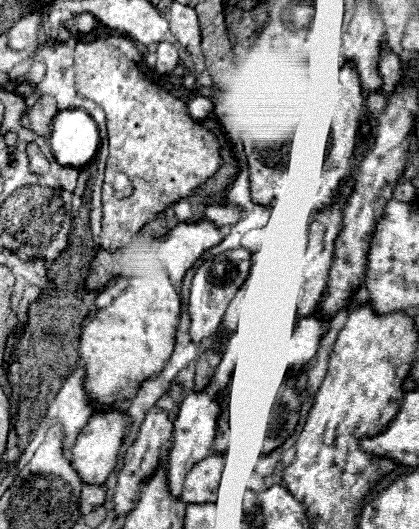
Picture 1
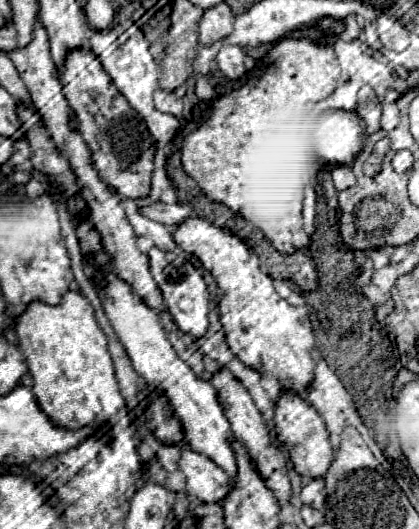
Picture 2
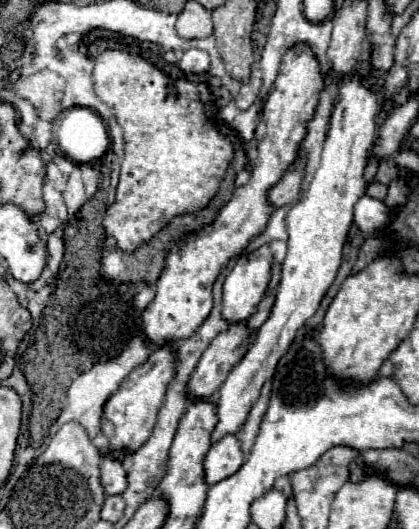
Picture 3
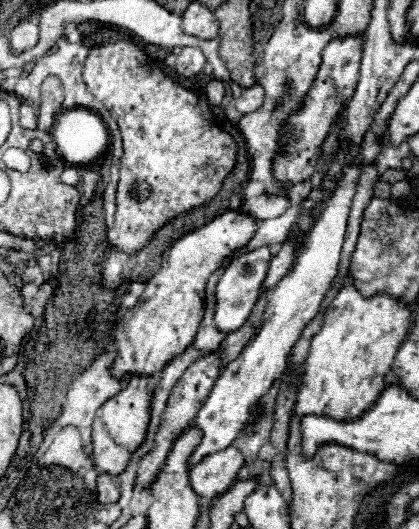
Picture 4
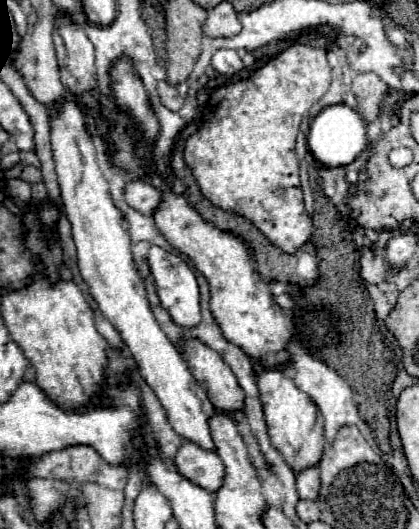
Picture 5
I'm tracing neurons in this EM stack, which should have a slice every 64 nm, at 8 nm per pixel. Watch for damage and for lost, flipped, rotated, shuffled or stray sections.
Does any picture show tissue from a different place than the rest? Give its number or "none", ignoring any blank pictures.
none

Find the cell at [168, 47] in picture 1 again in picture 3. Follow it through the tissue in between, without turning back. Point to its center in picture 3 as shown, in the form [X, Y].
[195, 61]

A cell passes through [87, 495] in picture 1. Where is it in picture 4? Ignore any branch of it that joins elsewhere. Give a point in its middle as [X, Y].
[106, 489]

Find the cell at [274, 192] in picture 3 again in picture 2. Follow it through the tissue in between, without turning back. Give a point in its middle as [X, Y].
[169, 214]

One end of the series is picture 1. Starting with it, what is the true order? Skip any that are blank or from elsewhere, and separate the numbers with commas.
1, 2, 4, 5, 3

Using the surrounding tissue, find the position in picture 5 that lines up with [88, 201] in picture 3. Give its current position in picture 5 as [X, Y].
[330, 201]

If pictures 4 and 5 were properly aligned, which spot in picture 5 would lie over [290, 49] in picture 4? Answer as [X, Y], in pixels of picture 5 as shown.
[128, 49]

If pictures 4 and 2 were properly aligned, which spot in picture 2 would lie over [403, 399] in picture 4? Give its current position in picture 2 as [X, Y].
[15, 399]

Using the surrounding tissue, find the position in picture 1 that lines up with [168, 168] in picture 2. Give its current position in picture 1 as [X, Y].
[234, 166]

